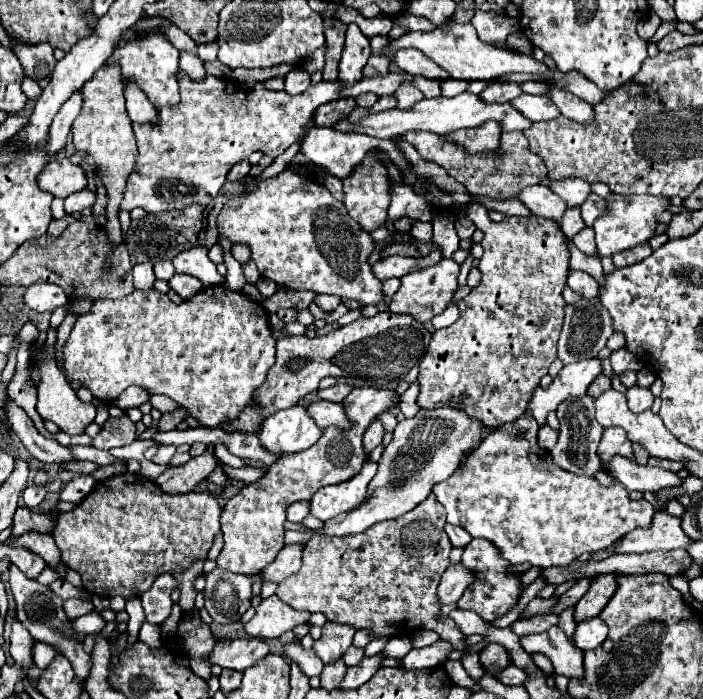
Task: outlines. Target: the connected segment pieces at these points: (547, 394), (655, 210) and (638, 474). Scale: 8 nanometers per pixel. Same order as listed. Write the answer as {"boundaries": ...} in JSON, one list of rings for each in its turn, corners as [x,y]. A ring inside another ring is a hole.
{"boundaries":[[[[579,360],[559,370],[547,388],[537,388],[527,404],[527,410],[539,426],[547,424],[547,414],[555,412],[558,405],[571,396],[585,396],[589,384],[601,374],[601,360]]],[[[613,194],[607,200],[607,214],[601,216],[595,222],[595,234],[597,234],[597,252],[601,258],[605,256],[613,256],[617,252],[623,252],[627,248],[633,248],[637,244],[647,242],[657,226],[657,216],[661,212],[665,212],[669,206],[667,198],[659,198],[659,196],[621,196],[621,194]]],[[[615,456],[615,460],[611,460],[609,464],[609,472],[631,492],[631,490],[639,490],[639,492],[659,492],[663,488],[677,488],[683,484],[683,480],[669,470],[663,468],[655,468],[655,466],[637,466],[635,462],[623,458],[623,456]]]]}

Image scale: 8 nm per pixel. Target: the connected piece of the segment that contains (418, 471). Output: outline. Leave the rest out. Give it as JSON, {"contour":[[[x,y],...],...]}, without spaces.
{"contour":[[[437,408],[437,410],[419,410],[419,414],[411,420],[401,420],[393,431],[393,440],[385,448],[379,470],[369,484],[367,498],[359,508],[351,512],[343,512],[325,522],[321,530],[307,532],[285,531],[285,544],[307,544],[315,534],[323,536],[349,536],[365,532],[369,526],[399,518],[421,504],[437,482],[447,480],[459,466],[459,460],[467,448],[471,448],[479,440],[479,432],[483,432],[483,424],[463,416],[457,408]]]}

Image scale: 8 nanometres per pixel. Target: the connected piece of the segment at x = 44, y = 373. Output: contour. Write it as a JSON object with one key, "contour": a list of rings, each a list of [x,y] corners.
{"contour":[[[45,358],[45,362],[39,366],[43,384],[37,388],[37,412],[43,420],[55,422],[59,430],[71,436],[83,434],[83,428],[95,420],[95,404],[81,402],[67,384],[65,376],[57,370],[57,364],[51,360],[55,358]]]}

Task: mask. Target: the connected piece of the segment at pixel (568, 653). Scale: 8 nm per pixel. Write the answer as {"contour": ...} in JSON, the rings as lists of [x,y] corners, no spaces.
{"contour":[[[551,626],[541,634],[521,636],[521,646],[529,654],[547,656],[557,674],[565,674],[567,678],[583,676],[583,652],[569,642],[559,626]]]}

